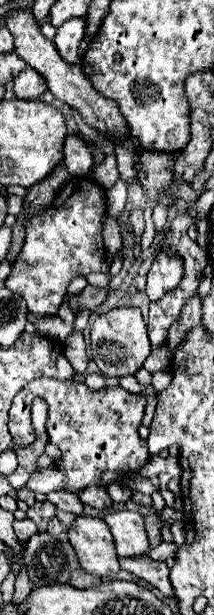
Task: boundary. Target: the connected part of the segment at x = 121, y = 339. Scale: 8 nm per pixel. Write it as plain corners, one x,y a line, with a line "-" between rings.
117,307
97,317
91,329
91,349
93,361
105,377
133,375
143,367
143,361
151,353
151,343
147,343
147,325
137,307

